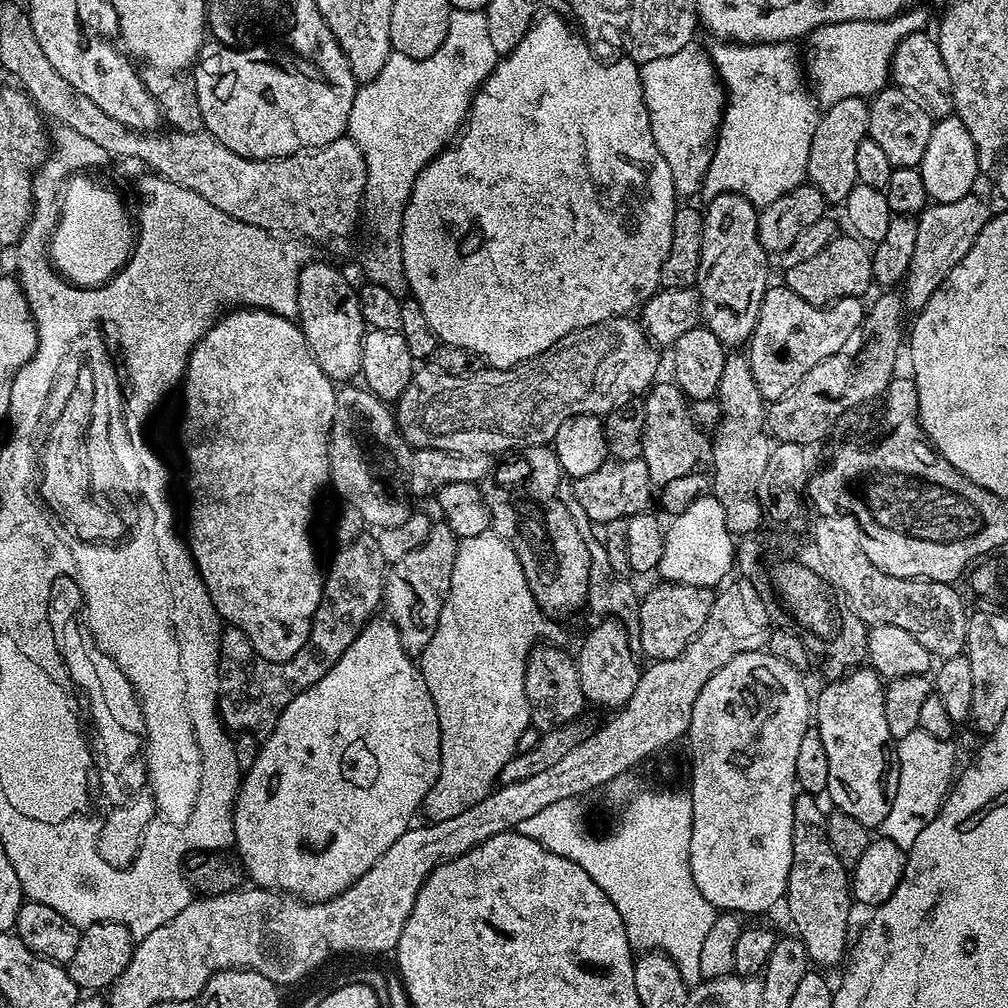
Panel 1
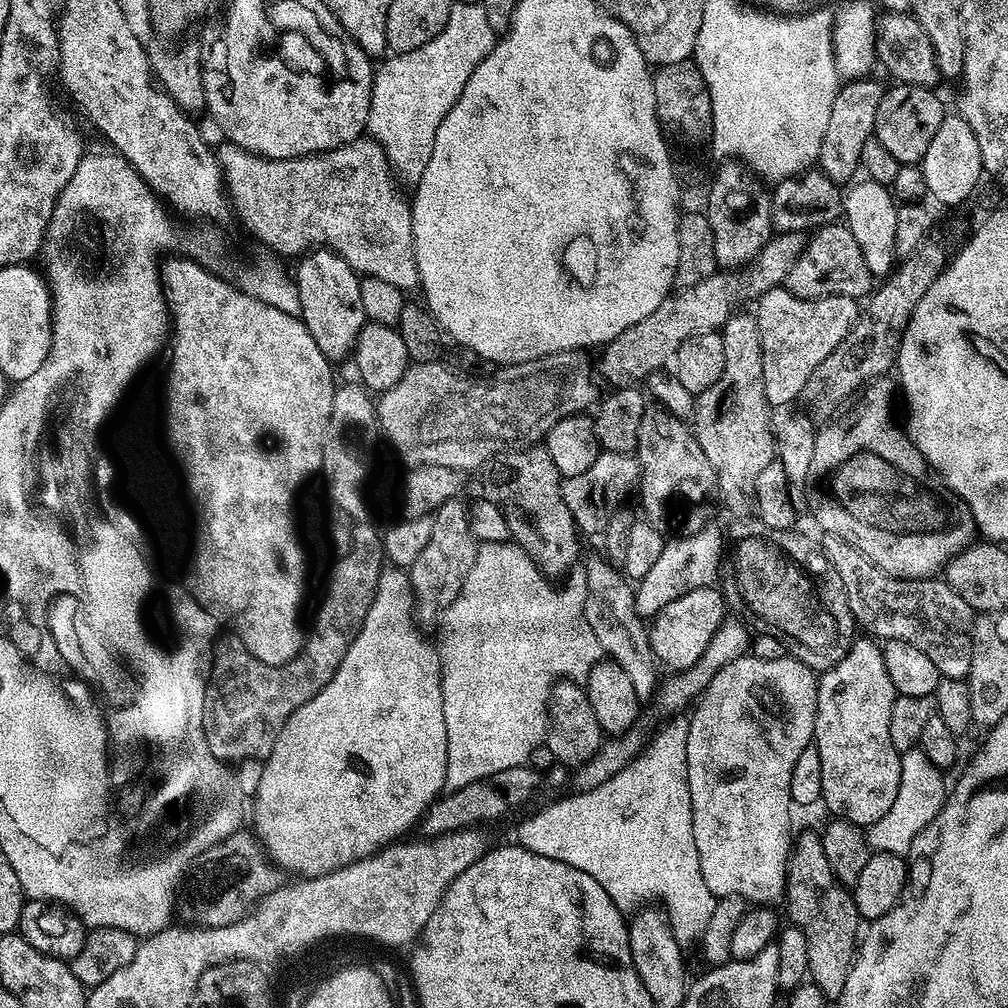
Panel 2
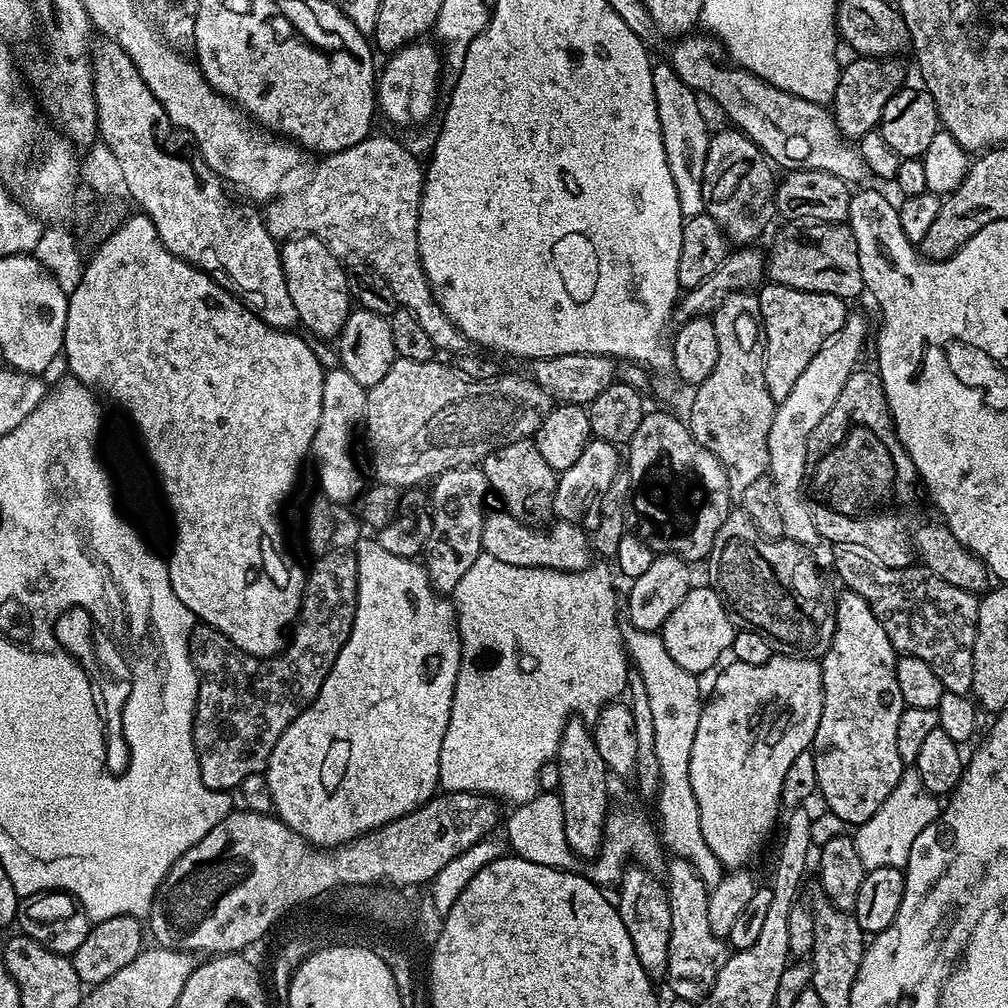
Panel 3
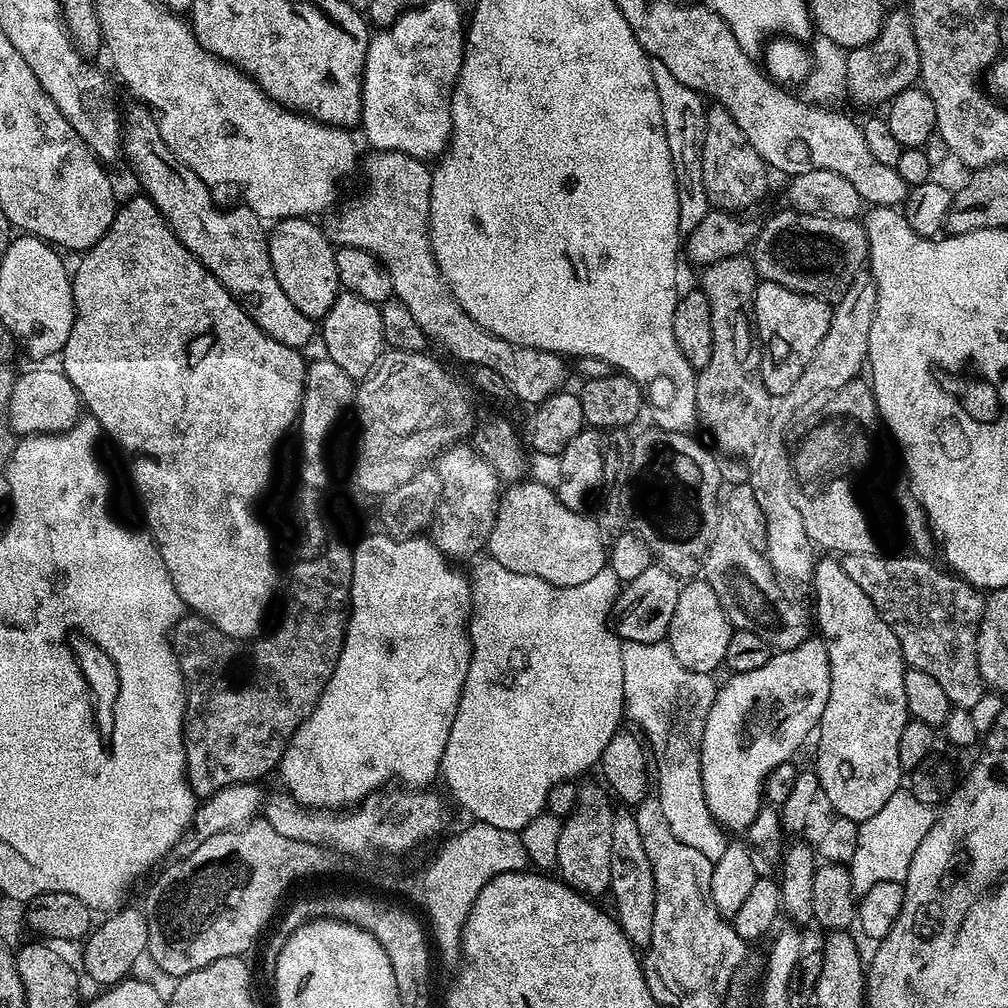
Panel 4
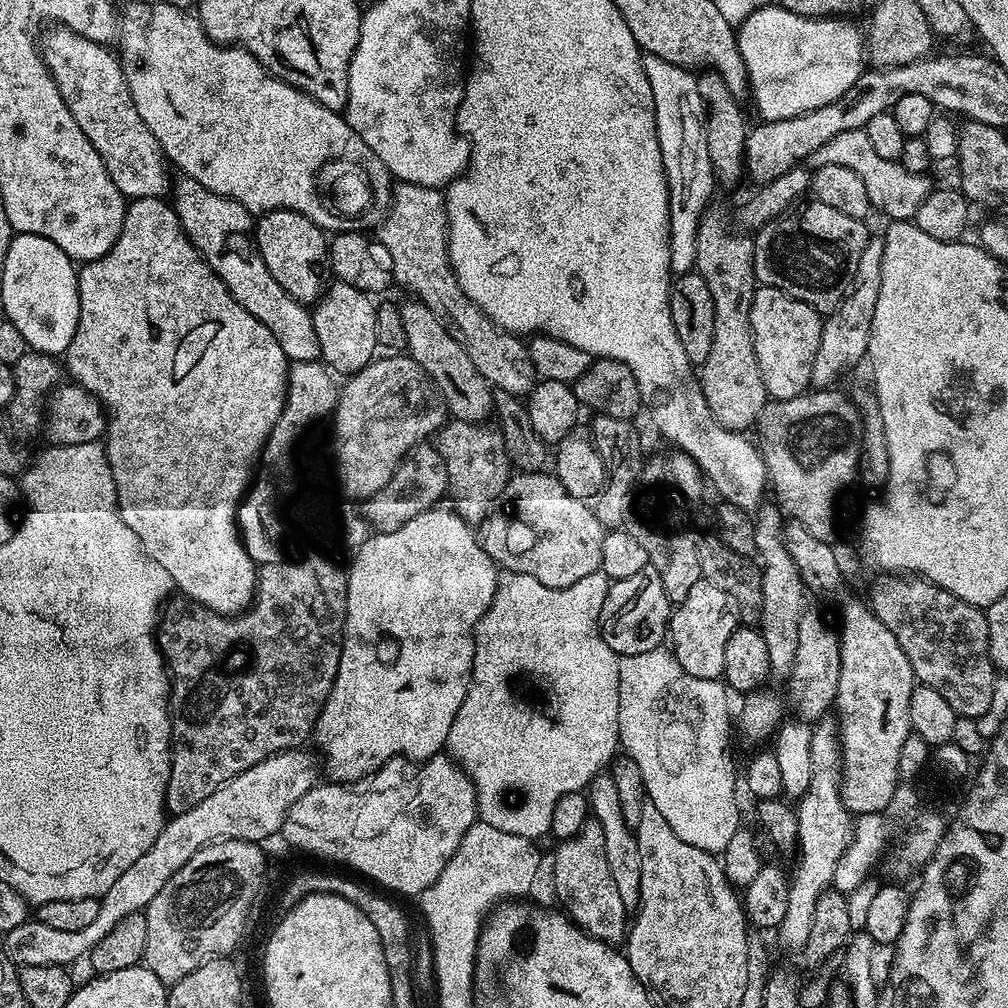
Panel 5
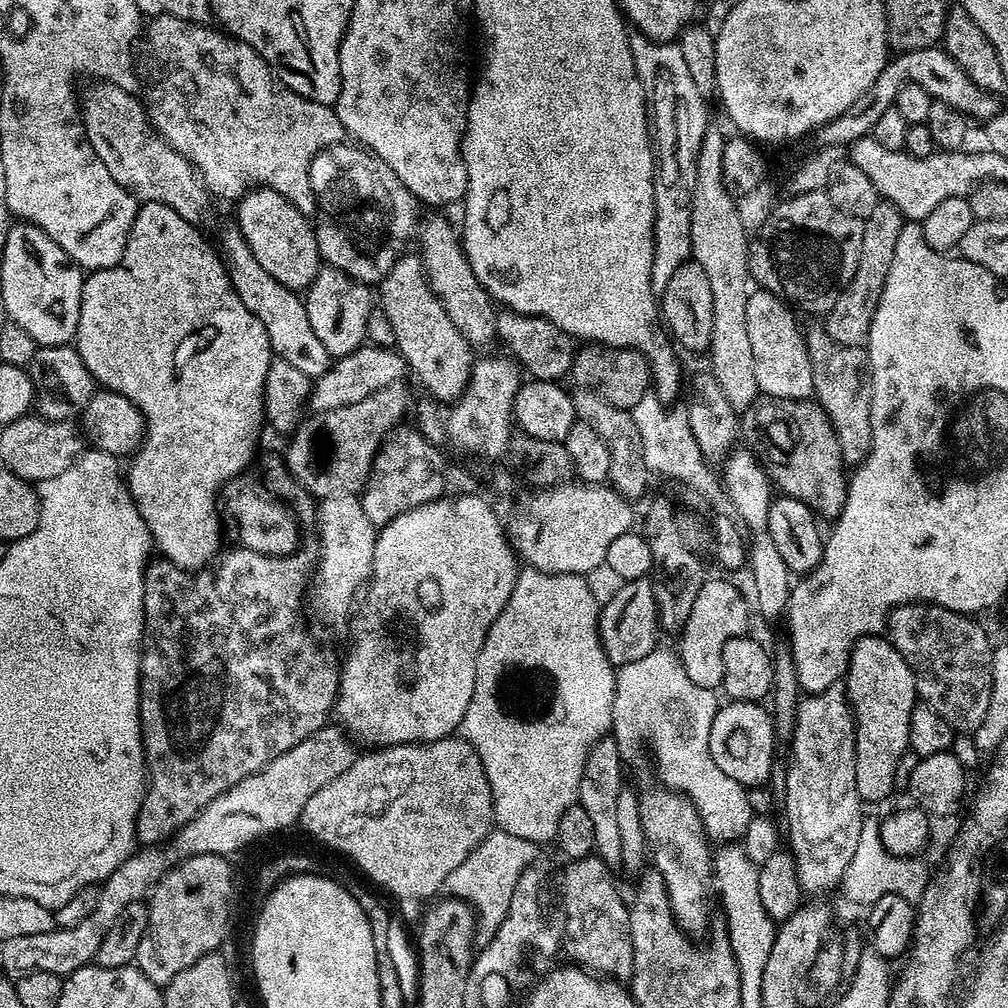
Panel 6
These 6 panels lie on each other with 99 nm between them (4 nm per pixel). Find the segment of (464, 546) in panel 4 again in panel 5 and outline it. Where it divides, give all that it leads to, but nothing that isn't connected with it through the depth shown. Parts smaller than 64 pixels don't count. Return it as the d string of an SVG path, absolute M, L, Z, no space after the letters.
M452 418L434 436L434 446L442 462L446 462L447 495L450 500L452 496L451 507L473 526L483 525L492 510L492 503L502 494L510 475L510 461L499 431L492 429L491 432L484 427L488 426Z

